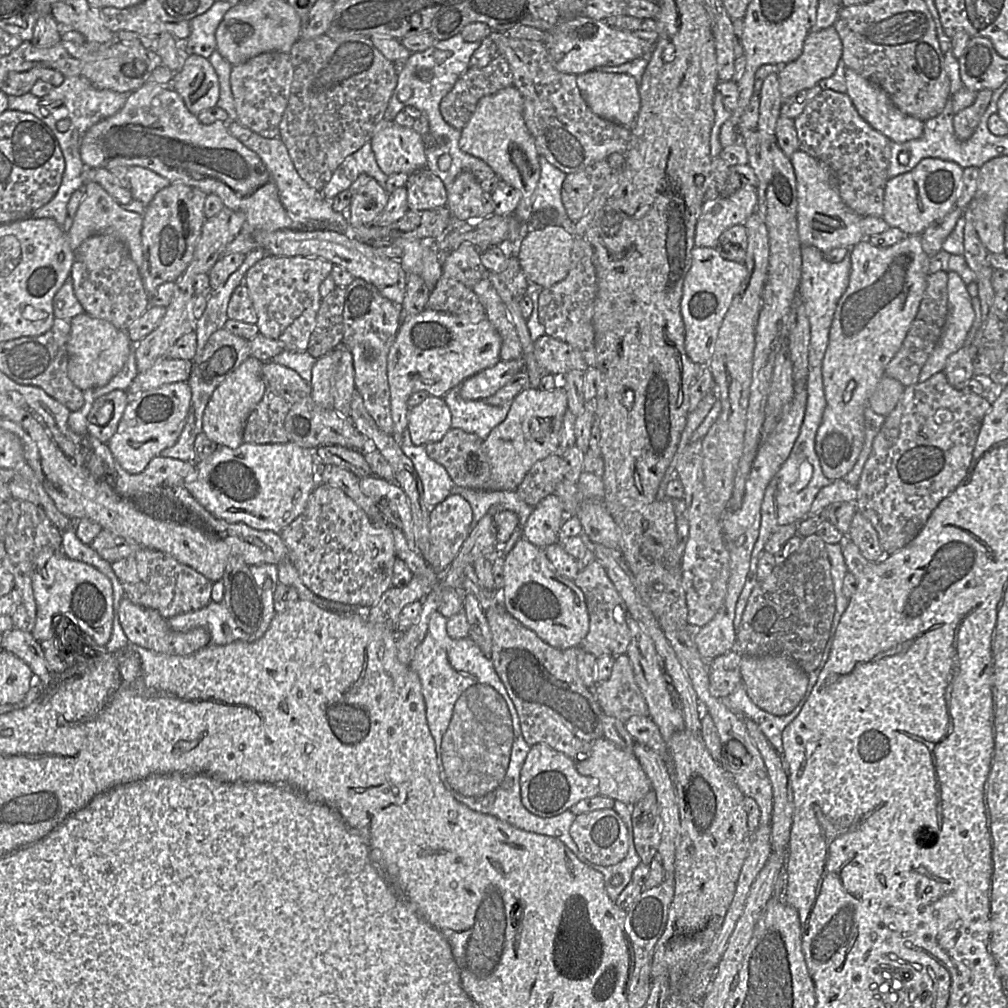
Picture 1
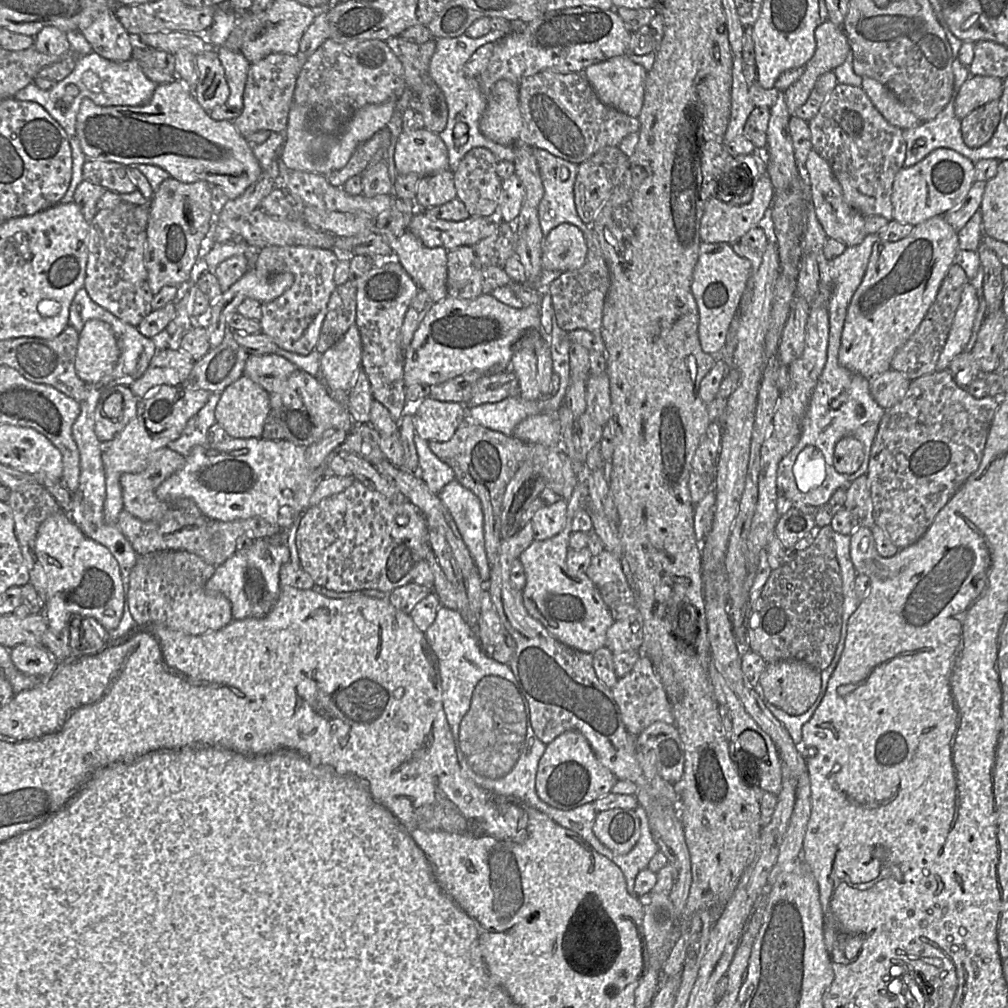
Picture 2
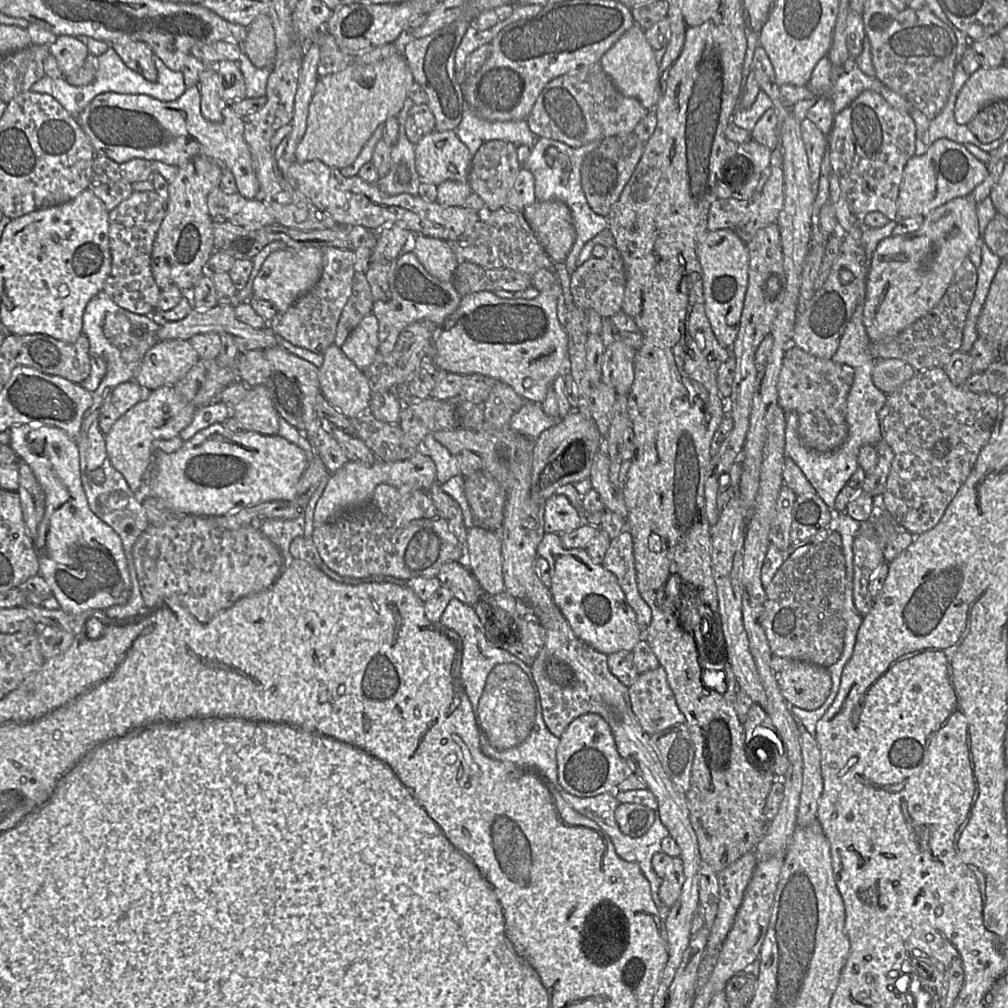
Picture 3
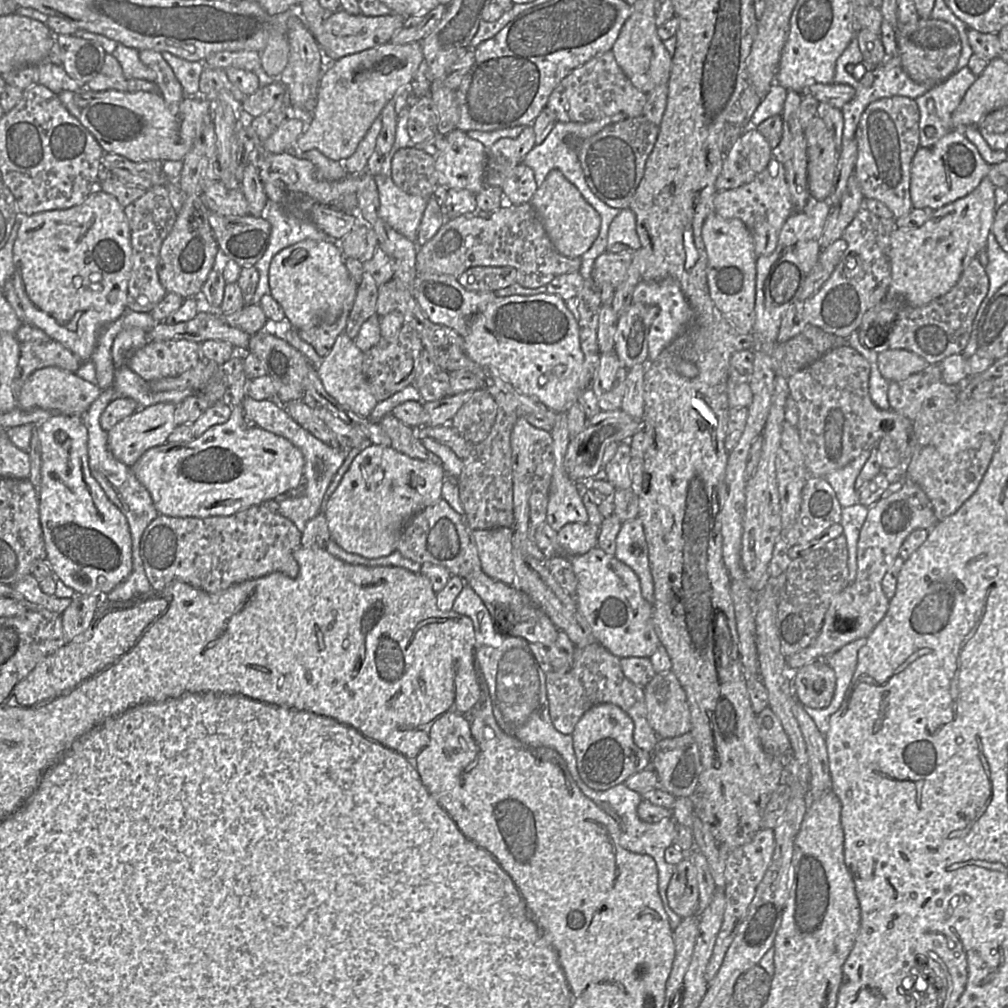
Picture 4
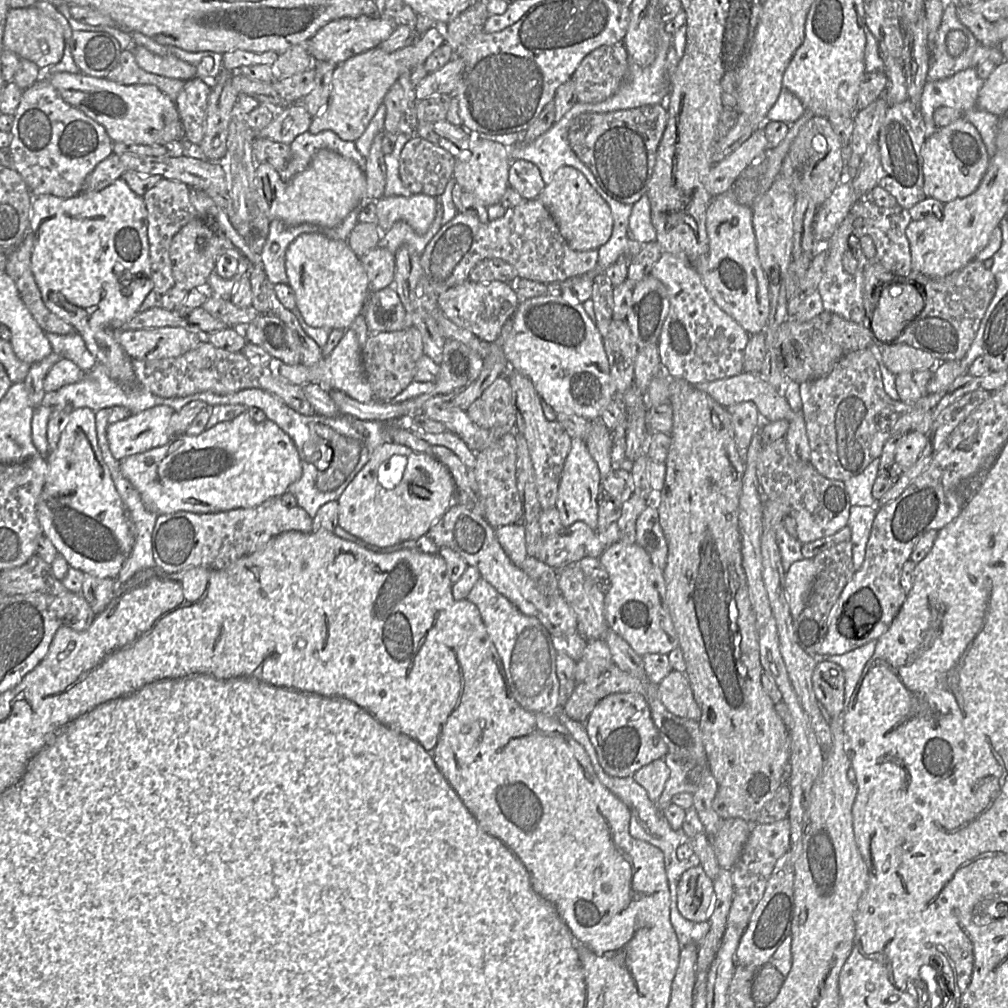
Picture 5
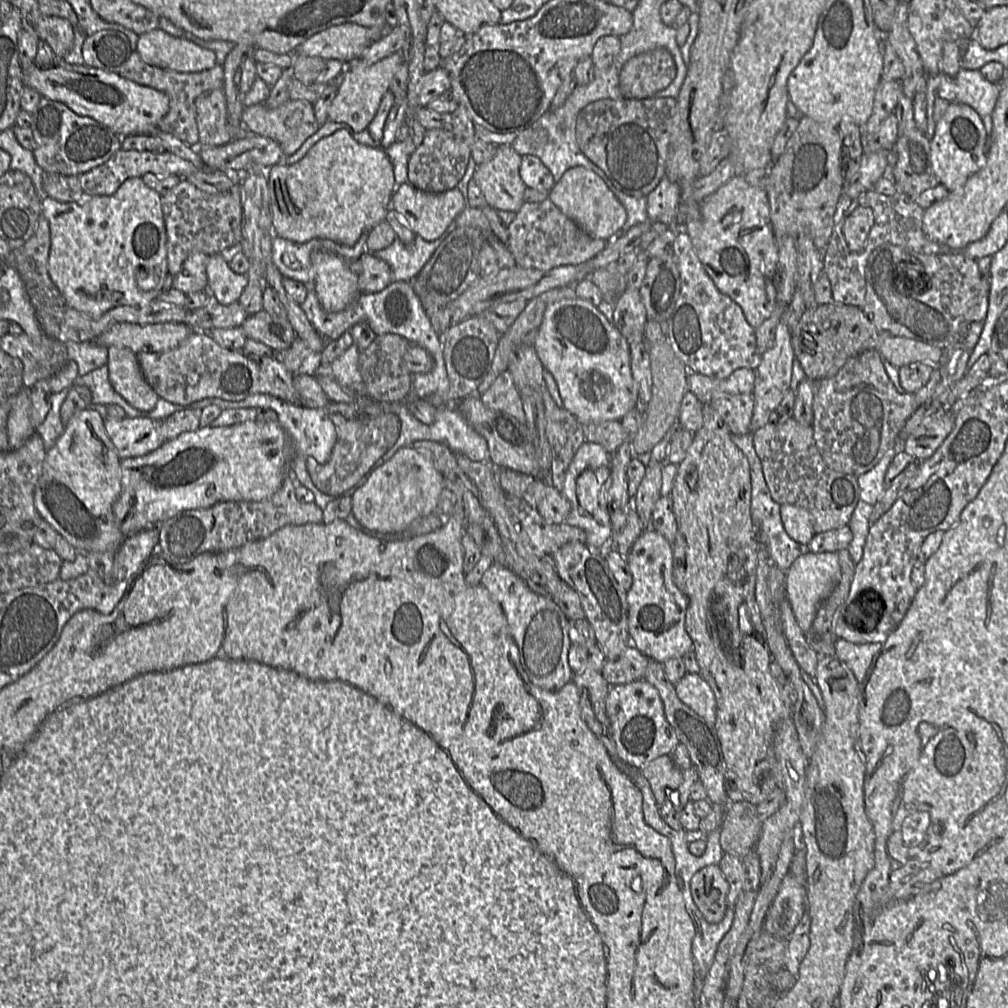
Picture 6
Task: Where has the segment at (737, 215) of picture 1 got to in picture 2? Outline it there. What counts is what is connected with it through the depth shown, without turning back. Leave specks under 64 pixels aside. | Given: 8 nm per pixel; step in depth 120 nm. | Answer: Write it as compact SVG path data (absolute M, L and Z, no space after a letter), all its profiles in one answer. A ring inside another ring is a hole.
M764 174L755 184L753 197L749 203L743 205L731 205L717 198L711 198L705 208L701 220L700 237L705 243L734 243L738 241L749 230L759 227L766 212L770 209L775 189L770 176Z

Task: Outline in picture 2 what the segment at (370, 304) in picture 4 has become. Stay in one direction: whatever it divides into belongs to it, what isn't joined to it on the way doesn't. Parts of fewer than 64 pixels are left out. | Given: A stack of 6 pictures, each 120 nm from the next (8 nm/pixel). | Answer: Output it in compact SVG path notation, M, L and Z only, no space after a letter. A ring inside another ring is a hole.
M347 281L332 293L315 351L323 355L346 334L356 321L356 283Z

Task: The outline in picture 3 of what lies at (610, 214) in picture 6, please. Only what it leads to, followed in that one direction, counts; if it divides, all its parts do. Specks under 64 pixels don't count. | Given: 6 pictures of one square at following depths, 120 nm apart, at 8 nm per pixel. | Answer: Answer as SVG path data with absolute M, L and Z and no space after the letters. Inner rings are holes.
M535 201L523 215L538 242L554 263L565 263L576 239L570 209L561 201Z

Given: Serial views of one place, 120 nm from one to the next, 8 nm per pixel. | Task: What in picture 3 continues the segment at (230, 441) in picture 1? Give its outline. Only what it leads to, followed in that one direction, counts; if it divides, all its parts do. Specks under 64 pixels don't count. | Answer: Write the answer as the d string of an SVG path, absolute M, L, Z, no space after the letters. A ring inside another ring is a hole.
M264 385L251 387L240 402L230 406L230 416L235 418L245 431L254 431L268 436L278 434L280 416L275 411L269 391Z

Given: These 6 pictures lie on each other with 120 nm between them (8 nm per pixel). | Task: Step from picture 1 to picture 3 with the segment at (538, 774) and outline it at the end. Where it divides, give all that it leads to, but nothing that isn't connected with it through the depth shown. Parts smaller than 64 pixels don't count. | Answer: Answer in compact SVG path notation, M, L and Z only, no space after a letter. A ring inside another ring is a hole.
M587 713L573 720L560 737L556 753L557 789L585 798L605 792L616 791L616 787L635 774L632 766L623 759L615 744L608 723L598 714Z

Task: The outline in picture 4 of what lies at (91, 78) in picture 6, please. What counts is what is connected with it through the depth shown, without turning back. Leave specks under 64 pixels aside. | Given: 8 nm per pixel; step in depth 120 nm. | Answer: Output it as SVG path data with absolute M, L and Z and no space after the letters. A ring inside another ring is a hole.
M114 89L78 92L62 91L58 97L65 108L94 136L104 153L114 153L126 159L180 161L183 160L205 124L212 118L212 101L197 95L169 103L161 94Z

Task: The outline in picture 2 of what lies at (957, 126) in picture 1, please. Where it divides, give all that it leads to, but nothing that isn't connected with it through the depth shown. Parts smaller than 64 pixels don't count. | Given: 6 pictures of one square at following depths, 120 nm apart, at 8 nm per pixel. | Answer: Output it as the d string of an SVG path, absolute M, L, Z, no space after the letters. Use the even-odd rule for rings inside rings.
M992 100L974 109L961 119L961 135L970 148L978 148L993 136L1001 117L999 100Z

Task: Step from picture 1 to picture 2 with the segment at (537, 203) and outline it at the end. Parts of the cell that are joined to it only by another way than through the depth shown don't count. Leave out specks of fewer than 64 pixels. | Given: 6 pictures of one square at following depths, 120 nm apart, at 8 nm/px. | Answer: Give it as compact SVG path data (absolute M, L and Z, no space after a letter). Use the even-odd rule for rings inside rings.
M533 147L532 153L536 159L544 188L544 195L538 206L538 218L543 235L547 235L552 229L563 223L571 224L581 231L587 229L592 234L595 234L592 227L580 219L575 207L574 183L579 165L558 158L540 148ZM560 168L566 168L569 171L569 177L566 180L561 180L558 177L557 171L561 170Z

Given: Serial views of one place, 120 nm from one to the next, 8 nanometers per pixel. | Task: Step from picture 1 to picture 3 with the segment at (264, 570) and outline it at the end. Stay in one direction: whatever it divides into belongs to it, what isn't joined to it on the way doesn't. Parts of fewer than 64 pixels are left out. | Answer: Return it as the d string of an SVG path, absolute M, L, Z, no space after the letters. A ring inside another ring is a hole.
M305 517L294 519L267 519L260 524L260 530L280 550L285 565L292 558L289 554L293 540L304 534Z

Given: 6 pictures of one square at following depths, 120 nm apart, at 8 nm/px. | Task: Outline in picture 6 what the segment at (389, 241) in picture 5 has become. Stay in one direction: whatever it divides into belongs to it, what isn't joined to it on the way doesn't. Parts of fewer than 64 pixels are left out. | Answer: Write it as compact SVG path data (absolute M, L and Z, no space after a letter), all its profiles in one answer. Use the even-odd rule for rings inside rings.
M456 221L448 226L438 240L427 242L418 235L411 244L404 244L399 238L385 249L373 253L385 261L392 270L393 282L410 282L429 261L441 242L456 228Z

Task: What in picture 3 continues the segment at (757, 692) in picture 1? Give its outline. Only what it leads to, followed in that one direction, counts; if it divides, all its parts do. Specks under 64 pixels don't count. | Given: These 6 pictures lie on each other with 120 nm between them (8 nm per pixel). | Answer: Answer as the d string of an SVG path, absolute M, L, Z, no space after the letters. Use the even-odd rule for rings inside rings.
M794 661L776 673L780 692L793 707L813 711L826 701L832 687L828 669L803 661Z

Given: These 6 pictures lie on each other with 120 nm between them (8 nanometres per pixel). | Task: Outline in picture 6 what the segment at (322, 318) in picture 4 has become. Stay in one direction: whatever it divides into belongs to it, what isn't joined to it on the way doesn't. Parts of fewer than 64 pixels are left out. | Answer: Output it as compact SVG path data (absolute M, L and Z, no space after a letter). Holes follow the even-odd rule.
M322 251L310 255L313 288L326 312L340 312L347 308L360 293L358 276L349 262Z

